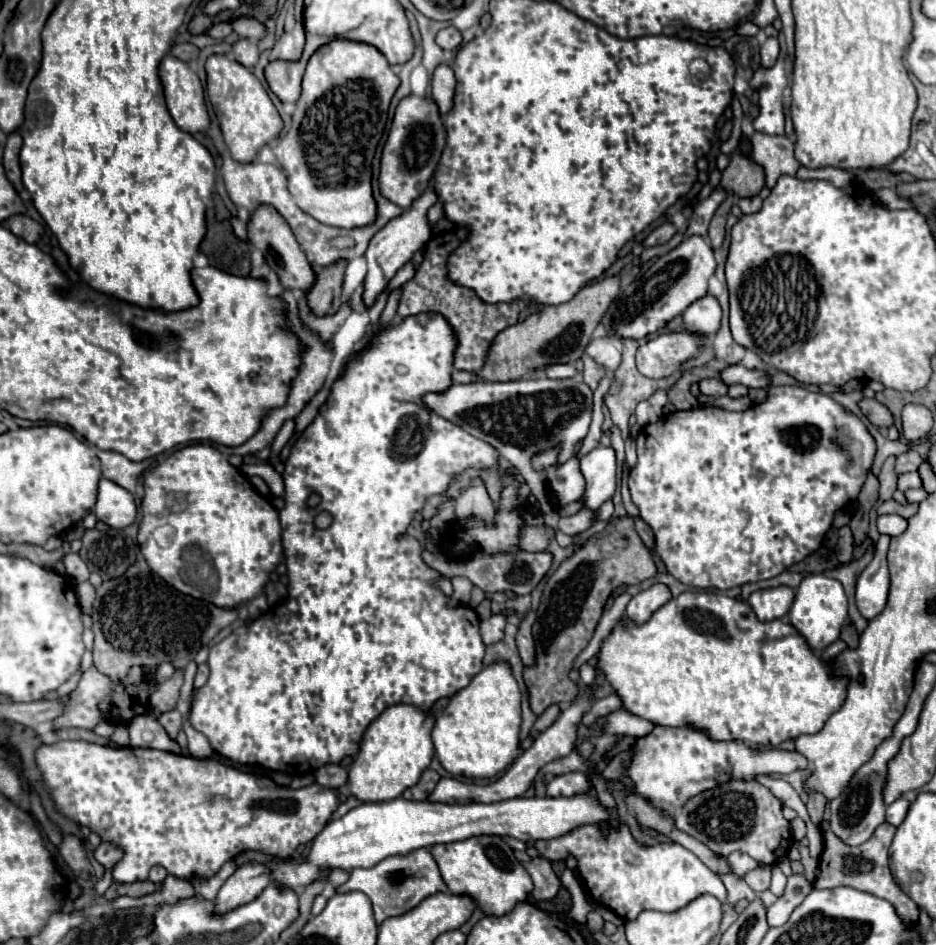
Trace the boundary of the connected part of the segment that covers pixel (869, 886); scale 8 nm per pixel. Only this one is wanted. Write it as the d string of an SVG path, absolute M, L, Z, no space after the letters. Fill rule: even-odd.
M824 821L822 825L822 835L824 835L824 851L820 855L820 875L814 881L816 889L830 889L830 887L838 887L838 885L846 885L876 897L886 899L888 903L894 905L896 913L902 919L908 919L908 927L914 927L918 923L918 907L916 903L902 893L902 889L896 885L892 873L890 873L890 857L888 857L888 849L892 845L892 839L896 835L896 827L892 827L890 823L882 823L874 835L856 847L848 847L848 843L840 843L838 835L832 835L832 831L828 831L828 821Z

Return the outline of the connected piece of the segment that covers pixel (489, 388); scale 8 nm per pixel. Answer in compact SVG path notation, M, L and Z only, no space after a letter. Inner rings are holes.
M526 377L506 383L468 383L452 385L444 393L424 395L424 403L444 419L460 425L470 435L490 443L498 453L508 459L526 479L532 493L540 501L542 517L548 527L558 531L556 505L546 495L548 471L536 471L532 457L546 449L558 449L556 467L574 455L574 447L588 433L592 421L592 389L580 379L548 379Z

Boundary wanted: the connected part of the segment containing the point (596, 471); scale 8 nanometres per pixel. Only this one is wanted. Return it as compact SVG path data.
M596 447L580 459L580 471L586 481L582 509L598 509L616 491L616 455L612 447Z

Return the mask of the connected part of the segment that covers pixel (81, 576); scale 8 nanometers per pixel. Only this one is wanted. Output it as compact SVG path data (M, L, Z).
M76 553L64 555L62 563L64 563L64 569L66 569L66 575L68 575L74 583L84 583L84 581L88 581L90 571L88 571L86 563L84 563Z

